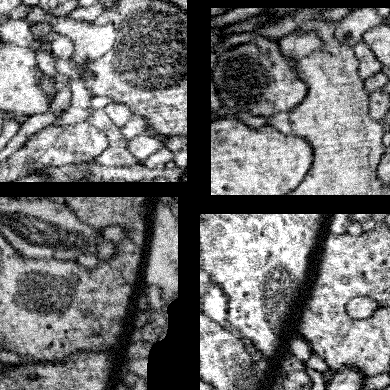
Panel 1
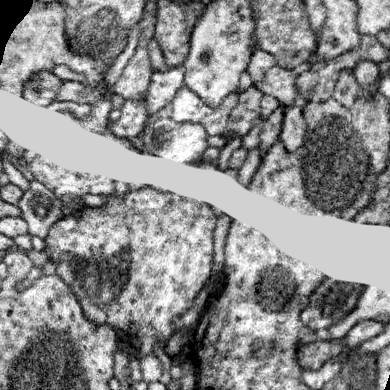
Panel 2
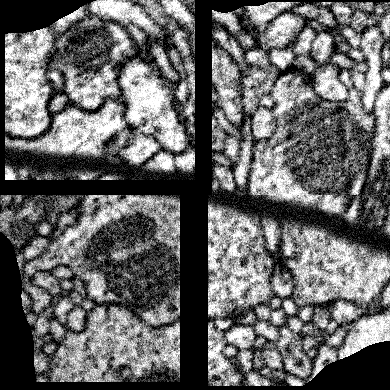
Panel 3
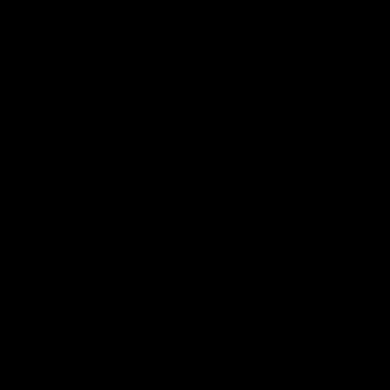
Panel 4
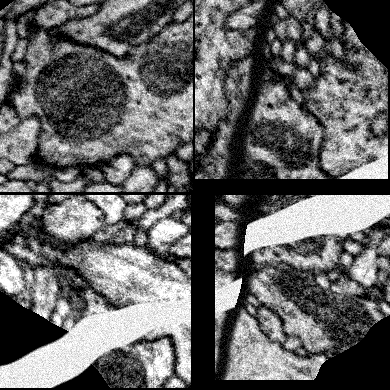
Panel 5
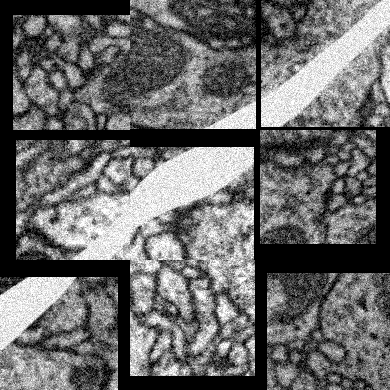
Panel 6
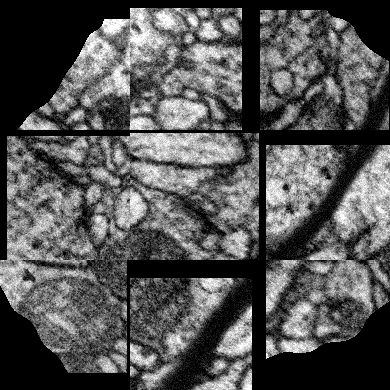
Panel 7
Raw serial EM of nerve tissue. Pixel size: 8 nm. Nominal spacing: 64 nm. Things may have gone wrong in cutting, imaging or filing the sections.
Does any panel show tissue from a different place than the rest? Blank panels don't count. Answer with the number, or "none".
7

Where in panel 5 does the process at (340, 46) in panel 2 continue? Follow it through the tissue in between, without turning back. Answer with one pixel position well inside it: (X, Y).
(6, 268)

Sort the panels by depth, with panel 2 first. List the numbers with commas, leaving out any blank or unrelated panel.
2, 6, 3, 1, 5

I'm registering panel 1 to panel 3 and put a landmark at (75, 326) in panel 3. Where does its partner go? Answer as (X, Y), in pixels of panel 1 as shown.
(305, 344)

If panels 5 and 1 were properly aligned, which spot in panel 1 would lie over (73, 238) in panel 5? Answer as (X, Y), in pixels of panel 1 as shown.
(61, 157)

